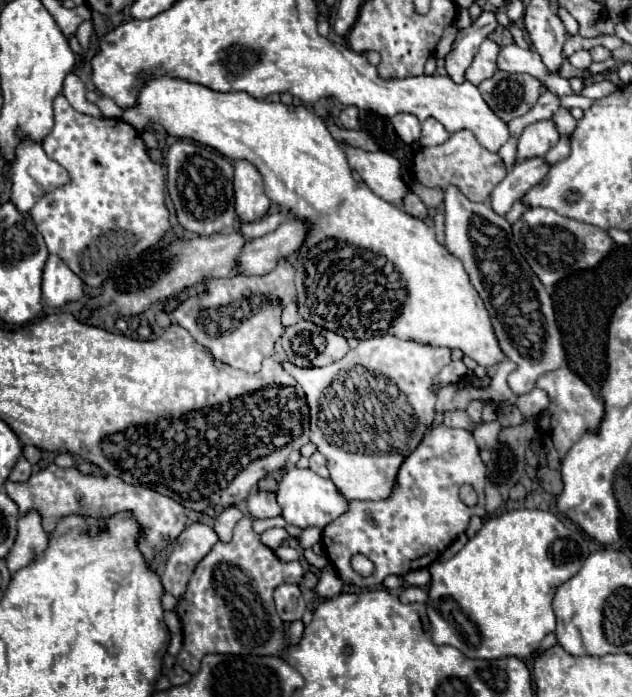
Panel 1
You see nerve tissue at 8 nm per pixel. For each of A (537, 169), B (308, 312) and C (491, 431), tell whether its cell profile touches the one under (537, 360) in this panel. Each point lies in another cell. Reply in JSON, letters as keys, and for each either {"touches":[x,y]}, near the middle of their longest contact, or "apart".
{"A":{"touches":[494,210]},"B":{"touches":[480,297]},"C":"apart"}

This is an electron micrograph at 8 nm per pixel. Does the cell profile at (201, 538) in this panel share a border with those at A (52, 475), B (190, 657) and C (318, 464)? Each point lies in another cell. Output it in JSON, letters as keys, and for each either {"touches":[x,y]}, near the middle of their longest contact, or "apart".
{"A":{"touches":[179,534]},"B":{"touches":[195,567]},"C":"apart"}

